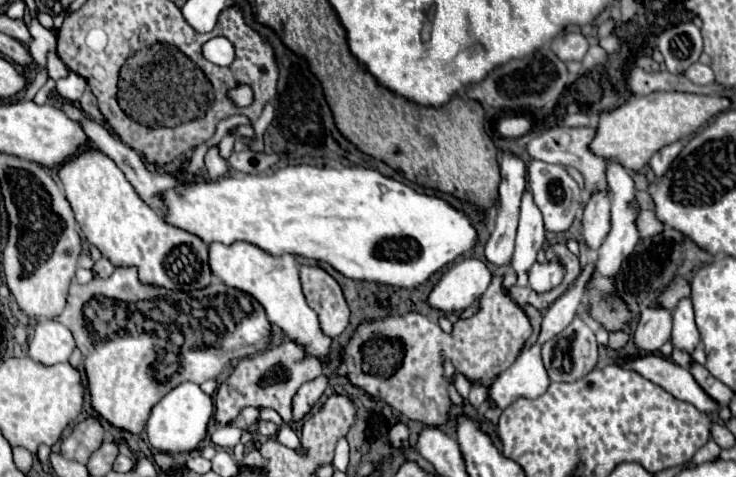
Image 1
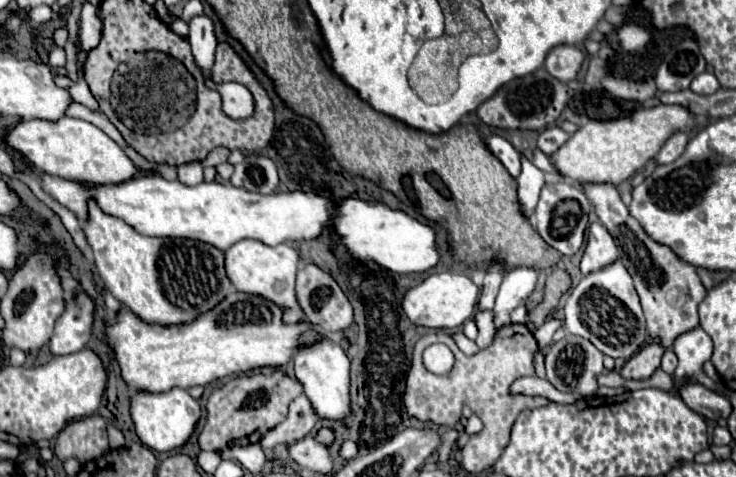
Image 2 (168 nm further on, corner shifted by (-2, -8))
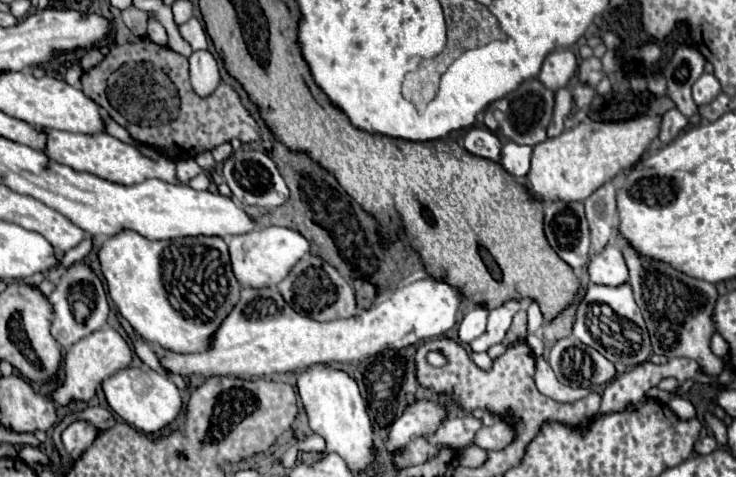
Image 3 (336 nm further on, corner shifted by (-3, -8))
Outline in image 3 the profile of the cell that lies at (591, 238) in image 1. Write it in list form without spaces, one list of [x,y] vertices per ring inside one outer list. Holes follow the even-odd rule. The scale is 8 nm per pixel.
[[[614,244],[606,246],[606,250],[598,254],[598,258],[592,258],[588,274],[594,284],[604,284],[604,286],[620,286],[630,280],[624,256],[620,248]]]

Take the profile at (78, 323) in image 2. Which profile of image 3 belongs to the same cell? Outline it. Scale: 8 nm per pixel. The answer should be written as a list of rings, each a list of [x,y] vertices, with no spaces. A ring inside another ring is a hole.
[[[82,262],[72,264],[62,274],[54,292],[48,296],[48,302],[52,302],[52,310],[54,310],[54,320],[52,320],[50,332],[52,332],[54,340],[64,348],[72,346],[74,342],[78,342],[86,334],[100,330],[106,324],[106,318],[110,312],[102,280],[94,274],[94,270],[90,266],[86,266]]]

